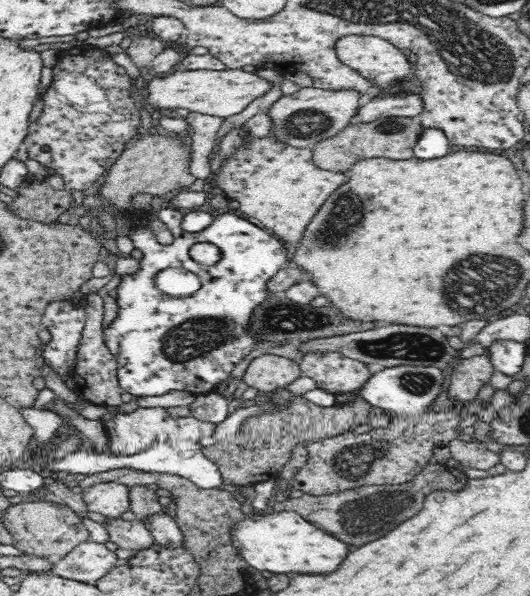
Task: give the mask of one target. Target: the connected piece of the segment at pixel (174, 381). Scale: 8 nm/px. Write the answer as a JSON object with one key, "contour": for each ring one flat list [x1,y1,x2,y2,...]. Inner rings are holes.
{"contour":[[166,207,153,214,137,214,130,218,133,225,128,237,133,241,134,248,141,250,143,256,139,259,139,272,121,276,117,286,117,317,104,330,105,343,117,360,117,378,119,385,134,398,139,396,163,396,167,392,179,390,201,395,216,391,222,380,228,379,232,370,257,347,259,341,251,335,249,324,253,309,258,307,270,294,266,282,278,271,280,263,286,261,286,249,279,238,270,235,254,221,248,220,238,212,219,214,201,232,185,232,180,225,181,214,175,208],[151,219,161,219,171,233,173,242,161,244,152,230,148,228],[198,242,215,244,223,251,223,256,213,266,197,264,189,256,189,248],[173,268,188,270,195,273,200,280,201,288,188,297,172,297,157,289,155,274,161,270]]}

